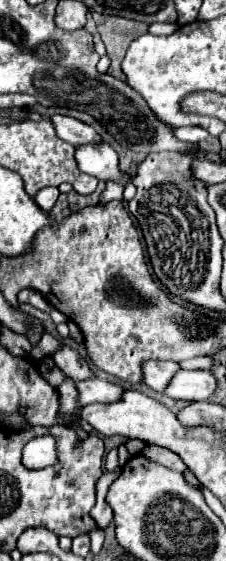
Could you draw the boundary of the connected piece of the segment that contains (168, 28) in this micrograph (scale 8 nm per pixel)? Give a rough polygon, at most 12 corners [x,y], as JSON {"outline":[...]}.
{"outline":[[153,23],[148,32],[157,36],[173,34],[177,23]]}

